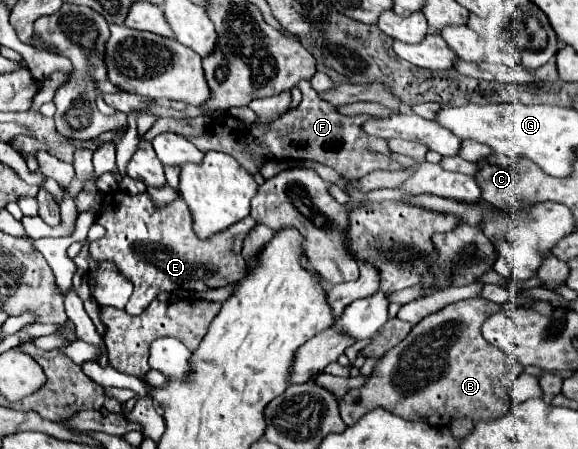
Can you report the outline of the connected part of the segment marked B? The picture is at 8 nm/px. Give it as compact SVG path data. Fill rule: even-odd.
M466 299L426 315L402 343L382 357L366 385L350 389L342 397L344 423L352 425L376 407L386 407L408 421L432 425L448 425L458 417L478 421L504 415L512 407L512 381L524 373L524 367L482 337L482 323L498 311L502 311L502 305L494 301Z

